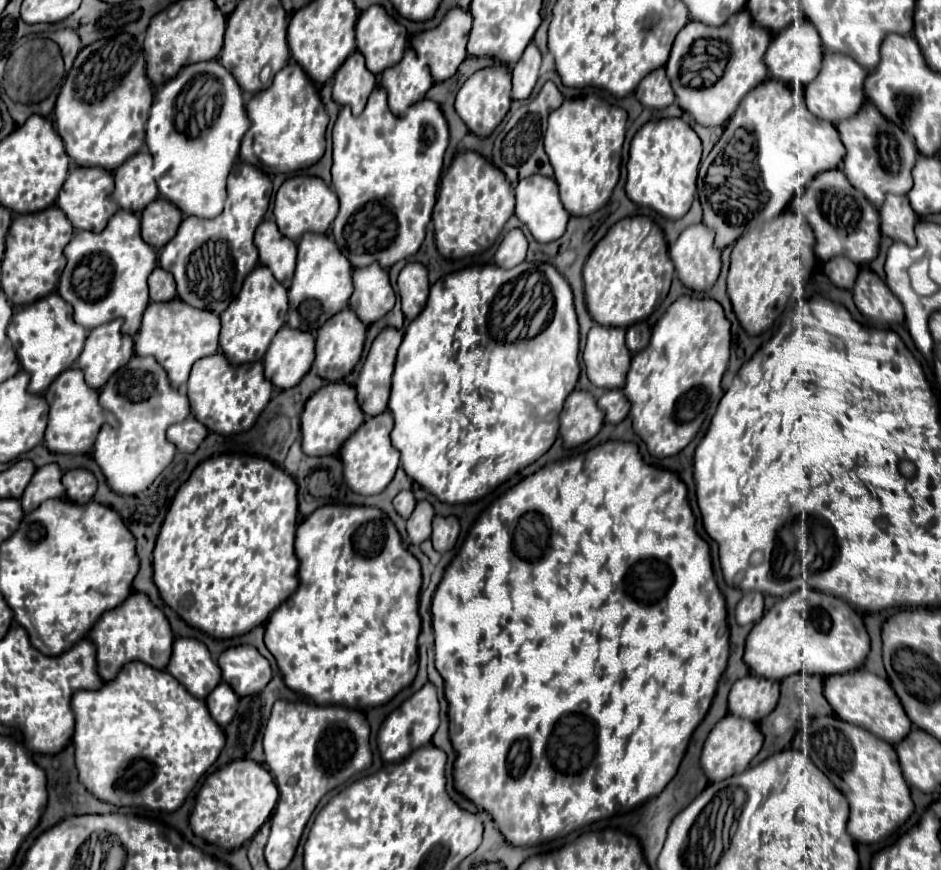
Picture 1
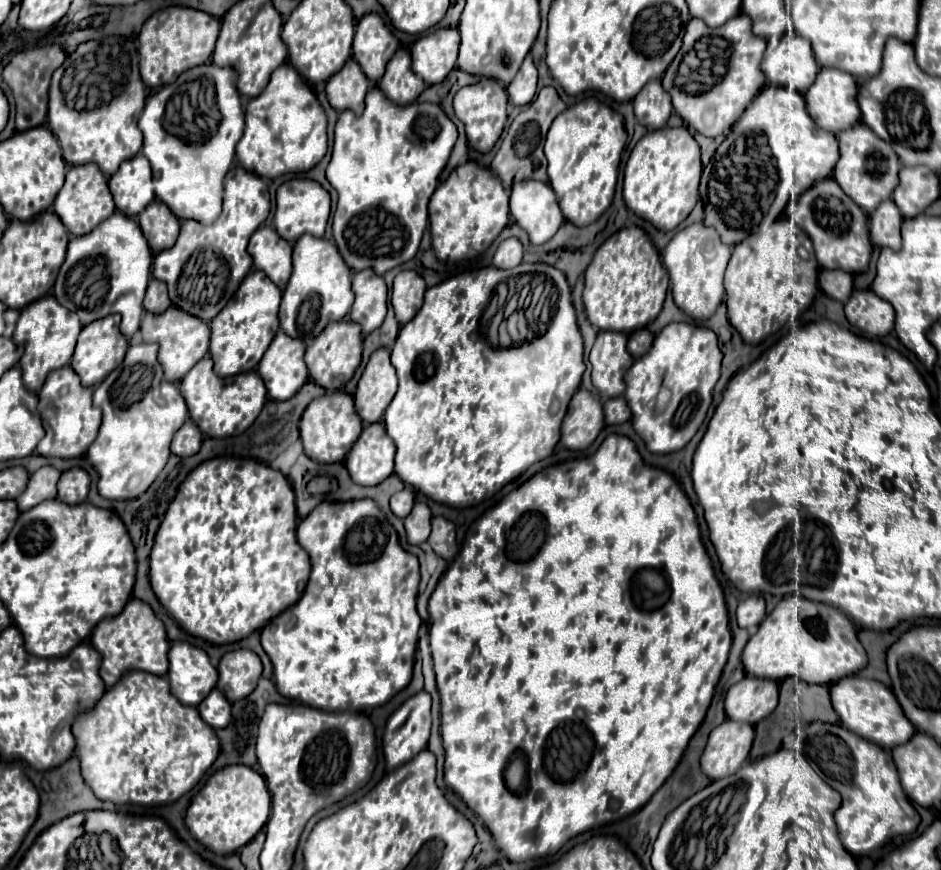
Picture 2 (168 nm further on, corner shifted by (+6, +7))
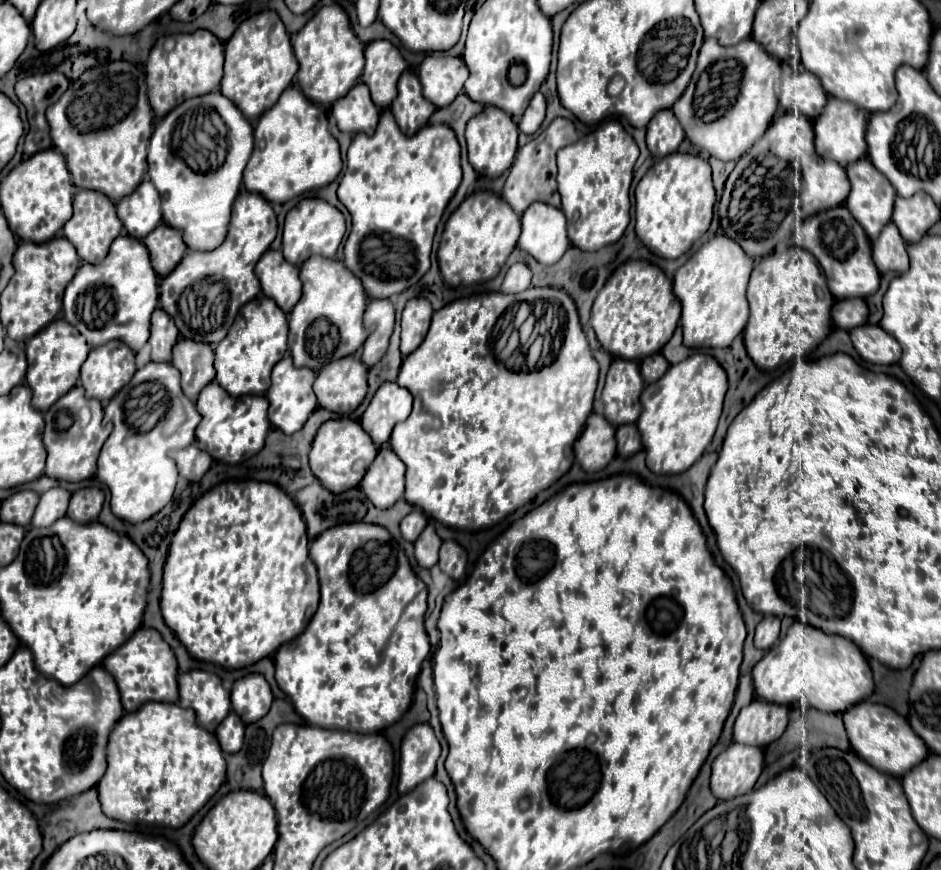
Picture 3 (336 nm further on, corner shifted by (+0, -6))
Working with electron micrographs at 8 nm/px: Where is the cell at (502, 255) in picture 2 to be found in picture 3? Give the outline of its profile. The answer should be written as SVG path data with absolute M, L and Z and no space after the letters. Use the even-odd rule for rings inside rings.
M516 262L510 266L510 270L506 272L506 278L502 282L502 292L504 294L516 294L516 292L522 292L530 286L530 278L532 278L532 272L526 264L522 262Z

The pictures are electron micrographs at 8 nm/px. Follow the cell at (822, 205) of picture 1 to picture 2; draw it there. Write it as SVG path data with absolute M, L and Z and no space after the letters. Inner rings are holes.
M824 179L800 195L796 203L800 221L796 221L814 245L816 259L822 269L842 269L846 273L864 273L868 269L872 243L868 235L868 217L844 191L840 191L834 179Z

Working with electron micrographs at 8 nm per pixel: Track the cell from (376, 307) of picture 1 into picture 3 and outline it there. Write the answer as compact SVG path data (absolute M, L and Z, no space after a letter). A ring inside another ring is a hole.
M368 300L364 312L366 342L362 346L362 362L374 366L386 352L390 334L394 330L394 306L390 300Z

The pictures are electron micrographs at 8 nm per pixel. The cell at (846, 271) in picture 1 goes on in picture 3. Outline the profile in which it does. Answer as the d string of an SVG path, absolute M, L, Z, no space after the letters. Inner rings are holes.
M836 300L832 306L832 320L838 328L850 330L866 324L868 306L864 300Z

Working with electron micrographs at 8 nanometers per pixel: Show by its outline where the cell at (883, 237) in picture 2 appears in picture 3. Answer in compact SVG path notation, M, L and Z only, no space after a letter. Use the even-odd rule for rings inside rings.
M894 222L886 224L882 228L878 240L872 242L872 254L874 262L880 272L906 272L908 270L908 254L906 254L906 242L902 240L898 228Z

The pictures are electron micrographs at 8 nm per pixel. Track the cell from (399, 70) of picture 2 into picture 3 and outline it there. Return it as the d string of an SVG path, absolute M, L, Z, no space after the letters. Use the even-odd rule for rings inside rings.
M406 70L398 80L398 96L390 104L390 110L402 132L406 132L406 136L412 136L428 122L430 114L436 108L422 96L418 76L412 70Z

